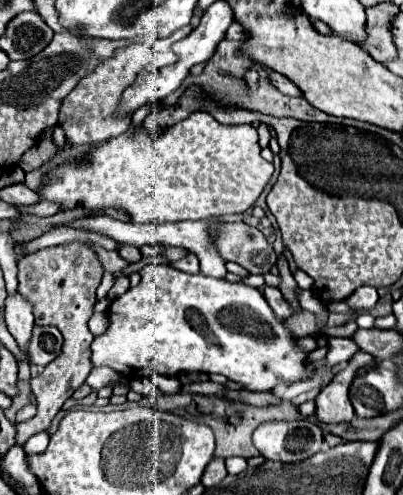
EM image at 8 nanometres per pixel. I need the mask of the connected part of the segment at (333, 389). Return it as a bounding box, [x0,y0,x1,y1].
[315,353,375,425]

